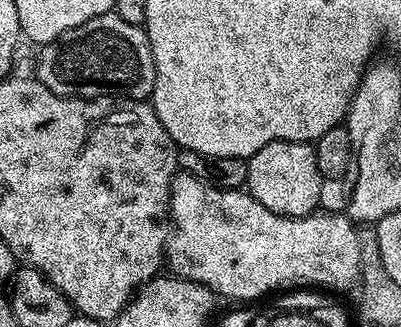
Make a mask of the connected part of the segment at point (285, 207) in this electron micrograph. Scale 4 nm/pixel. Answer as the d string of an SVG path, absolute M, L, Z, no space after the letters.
M273 141L248 158L249 179L247 192L267 211L280 217L307 217L321 201L323 178L319 163L315 163L313 145L303 141Z

